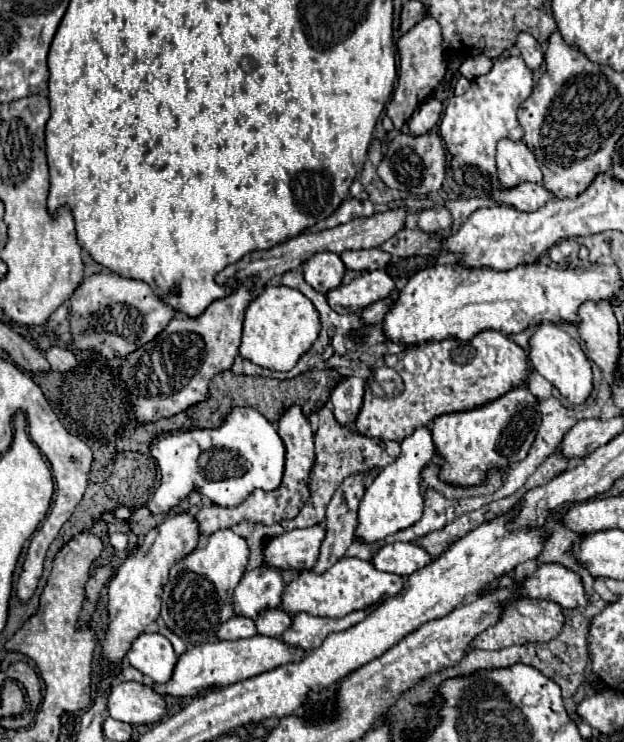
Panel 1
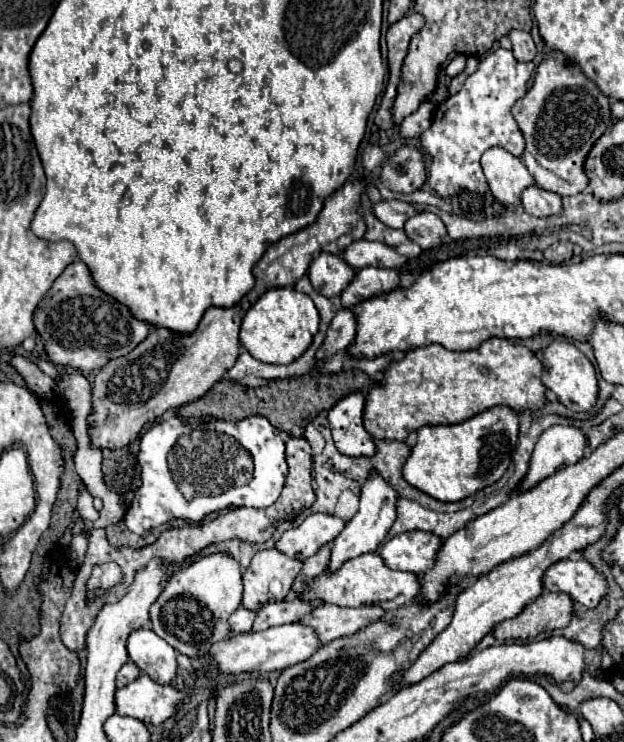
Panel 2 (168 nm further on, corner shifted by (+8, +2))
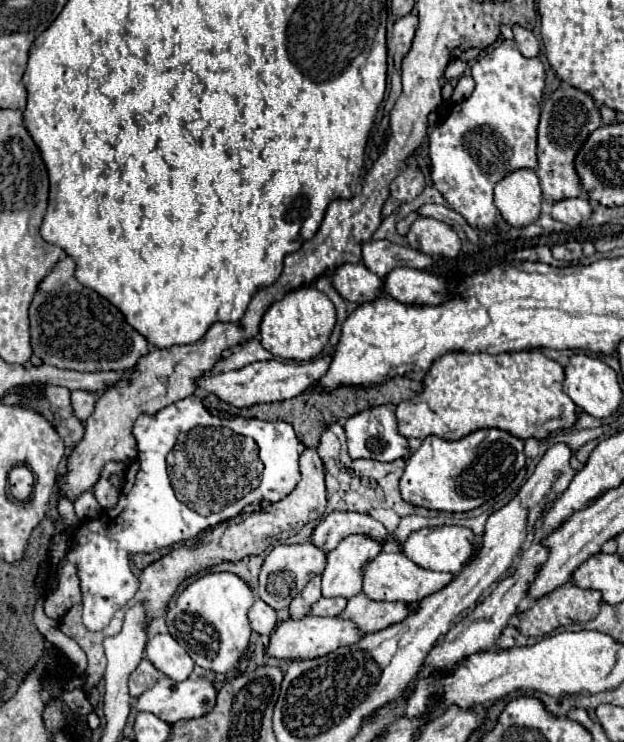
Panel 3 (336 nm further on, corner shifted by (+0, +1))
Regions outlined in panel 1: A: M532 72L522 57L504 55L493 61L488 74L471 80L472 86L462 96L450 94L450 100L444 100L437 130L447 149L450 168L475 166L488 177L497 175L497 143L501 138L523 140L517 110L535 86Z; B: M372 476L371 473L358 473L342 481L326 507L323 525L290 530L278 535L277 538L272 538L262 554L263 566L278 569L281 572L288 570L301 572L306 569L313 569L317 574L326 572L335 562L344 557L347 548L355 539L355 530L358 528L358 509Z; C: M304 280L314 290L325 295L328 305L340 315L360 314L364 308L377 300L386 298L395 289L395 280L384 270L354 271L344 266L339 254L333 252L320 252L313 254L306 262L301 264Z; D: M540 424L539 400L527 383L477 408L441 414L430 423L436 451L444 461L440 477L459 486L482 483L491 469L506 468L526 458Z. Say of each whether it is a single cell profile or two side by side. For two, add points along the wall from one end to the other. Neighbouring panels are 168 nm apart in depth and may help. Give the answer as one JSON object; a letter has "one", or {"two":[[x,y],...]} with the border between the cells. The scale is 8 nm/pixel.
{"A":"one","B":{"two":[[323,525],[324,534],[313,568]]},"C":{"two":[[347,269],[341,278],[341,282],[324,294]]},"D":"one"}

